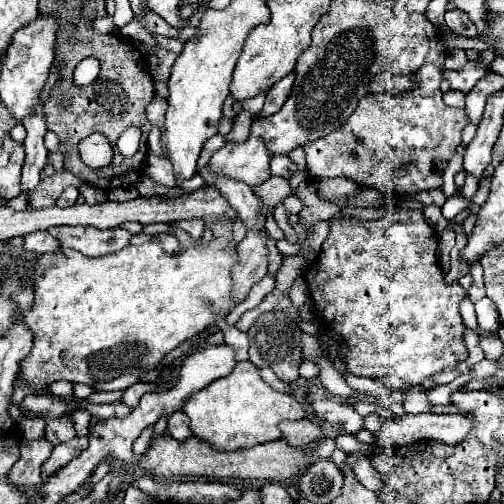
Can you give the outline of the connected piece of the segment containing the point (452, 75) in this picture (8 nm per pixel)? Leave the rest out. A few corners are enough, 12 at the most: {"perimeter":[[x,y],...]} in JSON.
{"perimeter":[[467,61],[459,71],[443,69],[449,89],[467,95],[485,69]]}

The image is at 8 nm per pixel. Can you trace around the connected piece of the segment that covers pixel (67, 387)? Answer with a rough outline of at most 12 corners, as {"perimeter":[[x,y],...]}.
{"perimeter":[[68,381],[49,383],[49,393],[61,397],[73,393],[73,383]]}

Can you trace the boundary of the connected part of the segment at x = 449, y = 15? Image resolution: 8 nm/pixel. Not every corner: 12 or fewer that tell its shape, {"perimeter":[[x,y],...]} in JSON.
{"perimeter":[[459,9],[445,13],[447,27],[463,37],[475,37],[475,25]]}

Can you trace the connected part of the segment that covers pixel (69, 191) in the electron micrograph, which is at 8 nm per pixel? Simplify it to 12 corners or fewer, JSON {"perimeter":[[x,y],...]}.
{"perimeter":[[73,187],[61,193],[57,199],[59,207],[73,207],[79,191]]}

